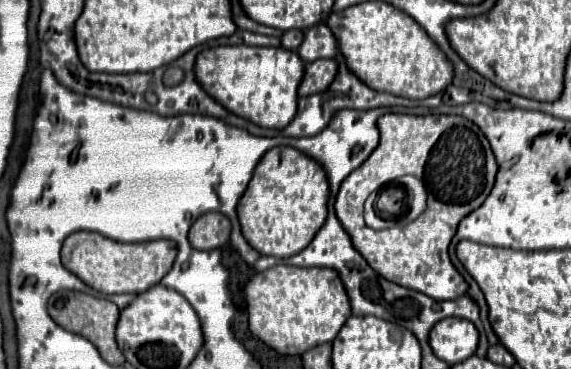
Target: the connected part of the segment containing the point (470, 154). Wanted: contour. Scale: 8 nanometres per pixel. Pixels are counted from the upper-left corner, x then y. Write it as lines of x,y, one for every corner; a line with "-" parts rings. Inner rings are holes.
386,113
378,119
378,131
380,143
376,151
340,185
334,203
336,217
358,253
378,275
396,285
416,289
436,301
456,299
466,293
468,285
450,263
448,245
464,215
478,209
494,185
498,165
488,139
474,123
458,115
416,117
-
402,175
414,175
426,185
426,211
406,225
380,231
370,229
364,223
366,197
378,191
382,183

